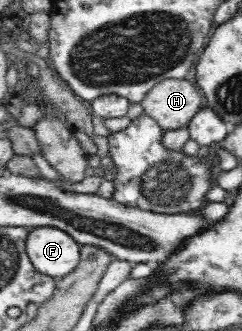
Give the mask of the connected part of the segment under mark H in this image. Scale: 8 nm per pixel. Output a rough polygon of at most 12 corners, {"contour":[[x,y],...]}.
{"contour":[[188,79],[150,88],[143,113],[164,132],[189,127],[203,107]]}

